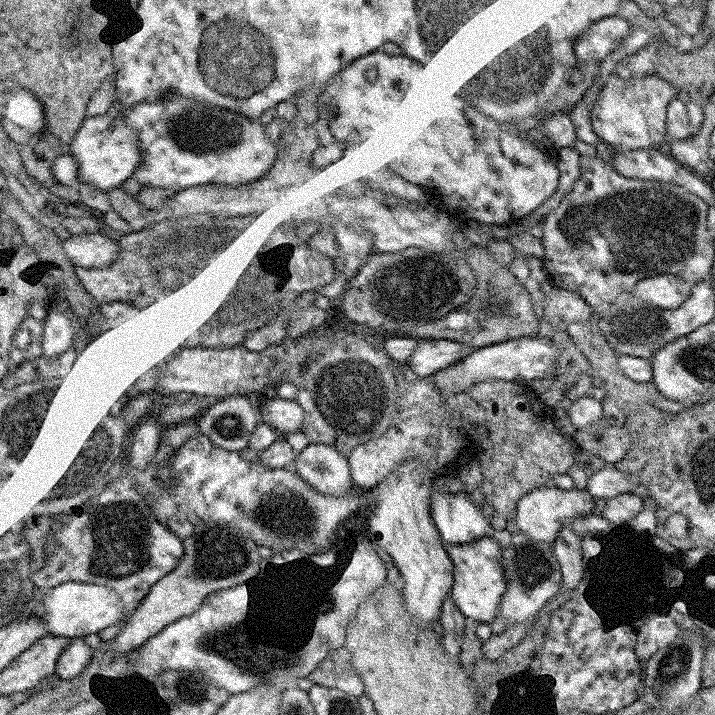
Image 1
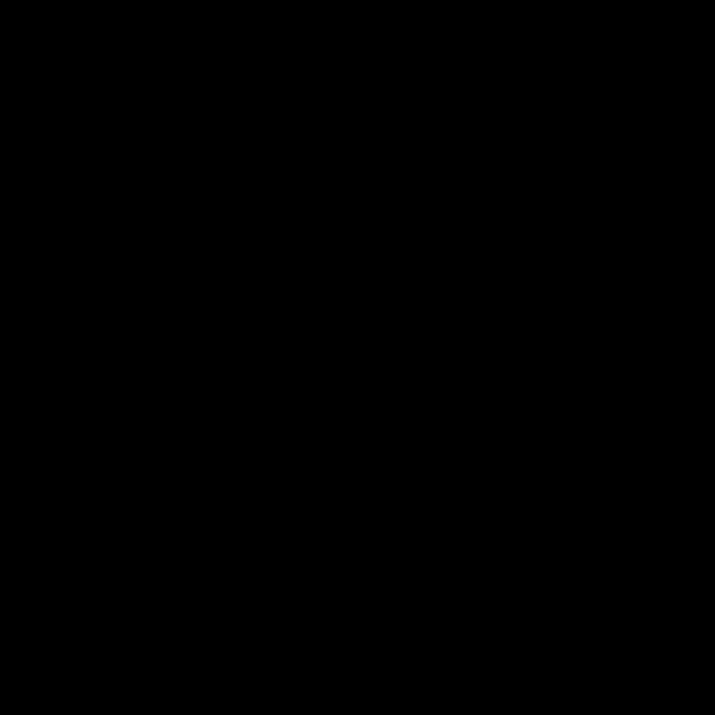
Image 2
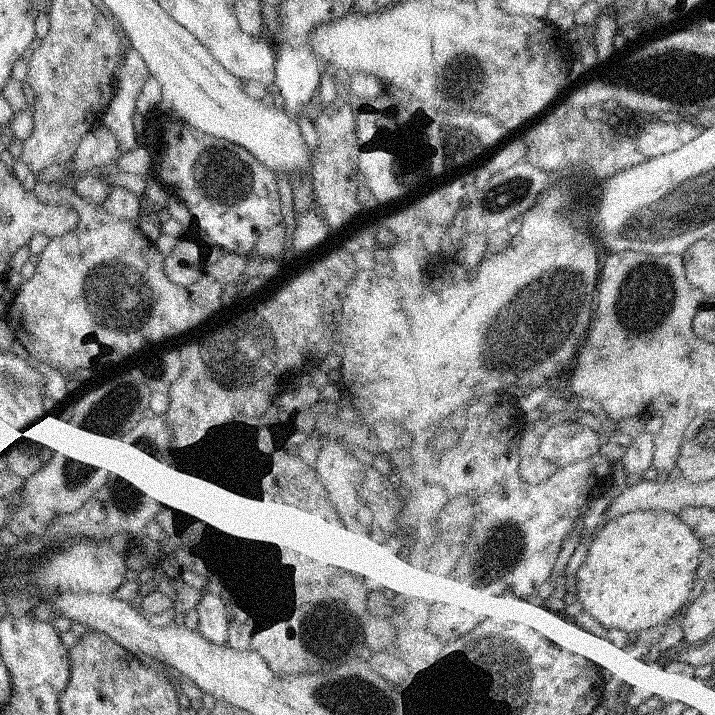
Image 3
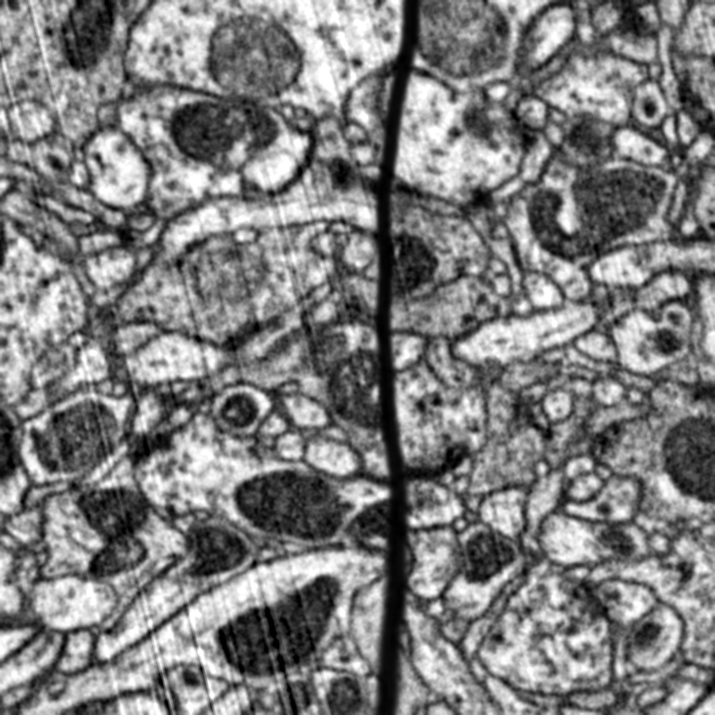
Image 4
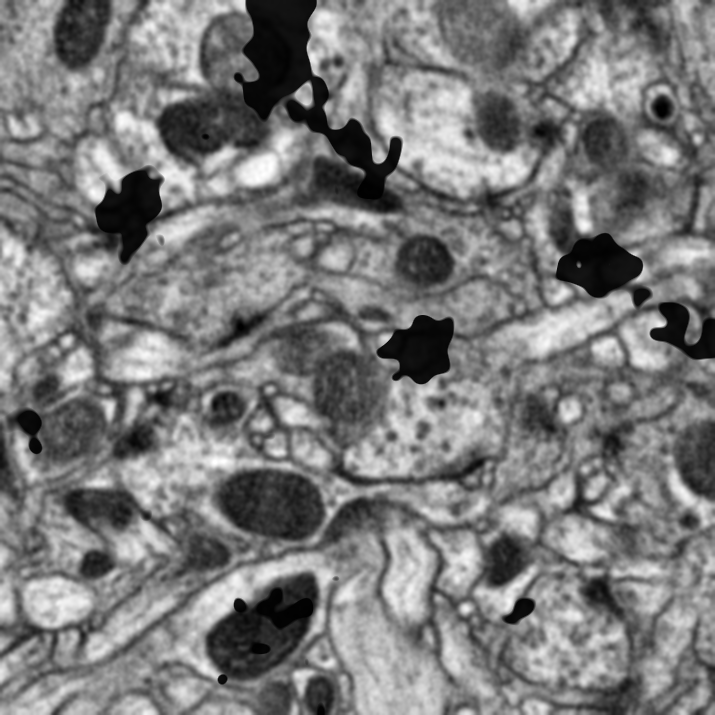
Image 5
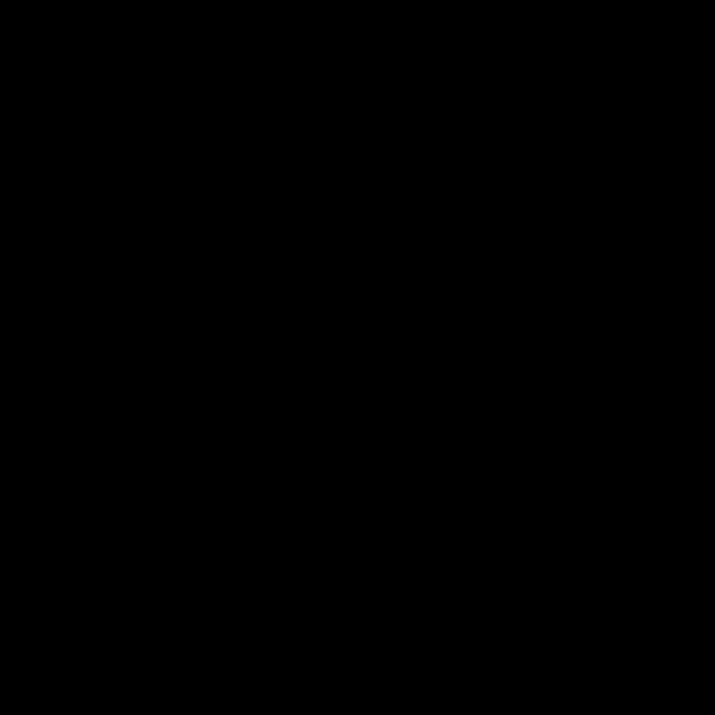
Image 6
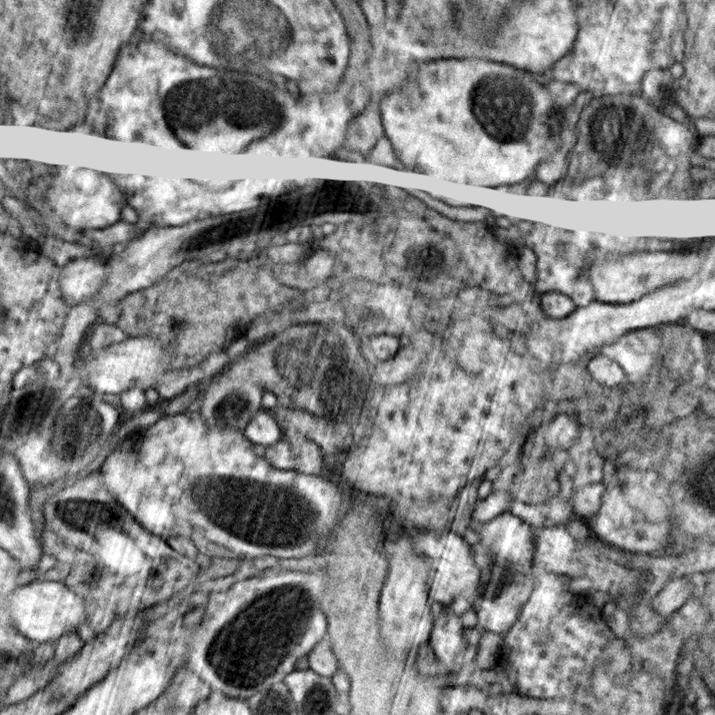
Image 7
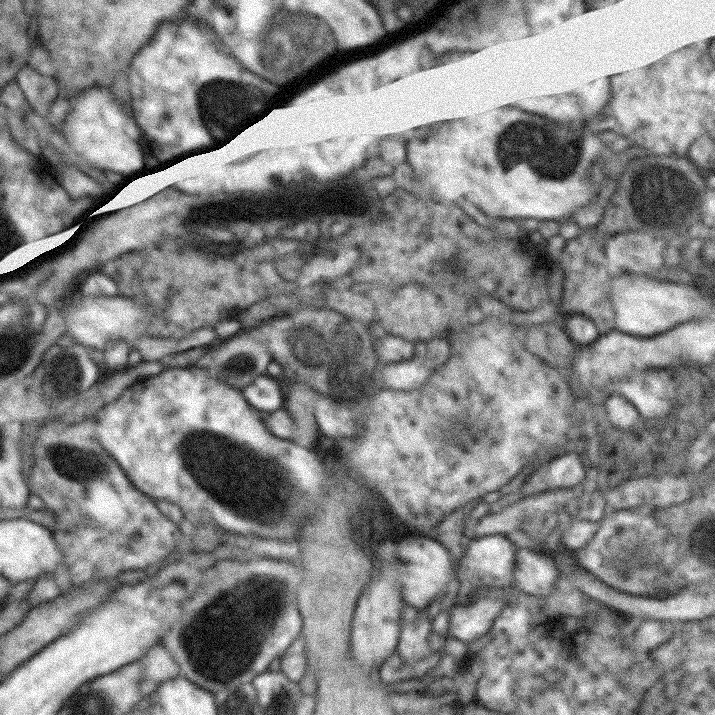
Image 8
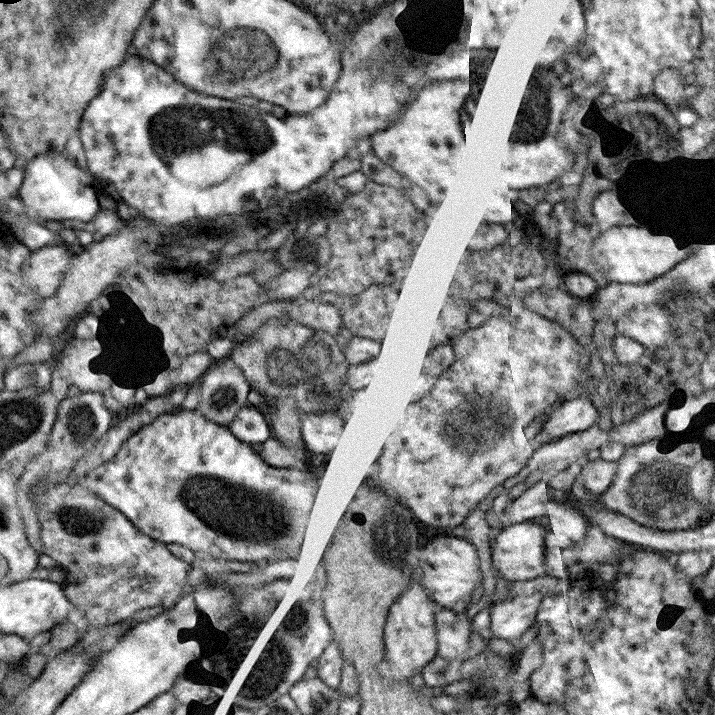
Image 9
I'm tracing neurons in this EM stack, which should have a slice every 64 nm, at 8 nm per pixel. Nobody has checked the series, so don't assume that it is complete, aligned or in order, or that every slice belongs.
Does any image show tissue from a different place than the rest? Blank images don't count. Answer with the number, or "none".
3

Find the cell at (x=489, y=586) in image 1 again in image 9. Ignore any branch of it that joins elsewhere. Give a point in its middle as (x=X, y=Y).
(x=451, y=569)

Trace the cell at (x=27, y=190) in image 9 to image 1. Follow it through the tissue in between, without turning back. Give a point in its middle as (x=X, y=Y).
(x=107, y=146)

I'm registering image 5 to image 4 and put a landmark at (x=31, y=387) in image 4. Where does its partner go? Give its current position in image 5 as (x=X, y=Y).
(x=21, y=387)

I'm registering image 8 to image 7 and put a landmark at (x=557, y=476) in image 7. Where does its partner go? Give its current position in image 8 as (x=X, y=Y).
(x=557, y=510)

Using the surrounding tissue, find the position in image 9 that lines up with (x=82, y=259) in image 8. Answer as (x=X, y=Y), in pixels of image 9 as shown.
(x=68, y=305)

